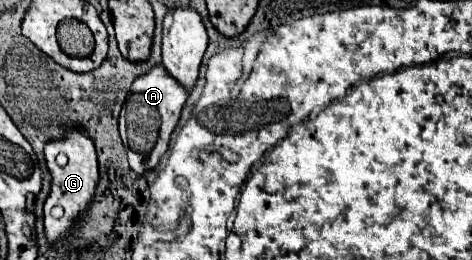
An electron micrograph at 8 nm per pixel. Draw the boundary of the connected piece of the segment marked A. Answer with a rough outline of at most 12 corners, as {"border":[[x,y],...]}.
{"border":[[164,65],[126,99],[128,161],[144,175],[168,149],[188,89]]}

